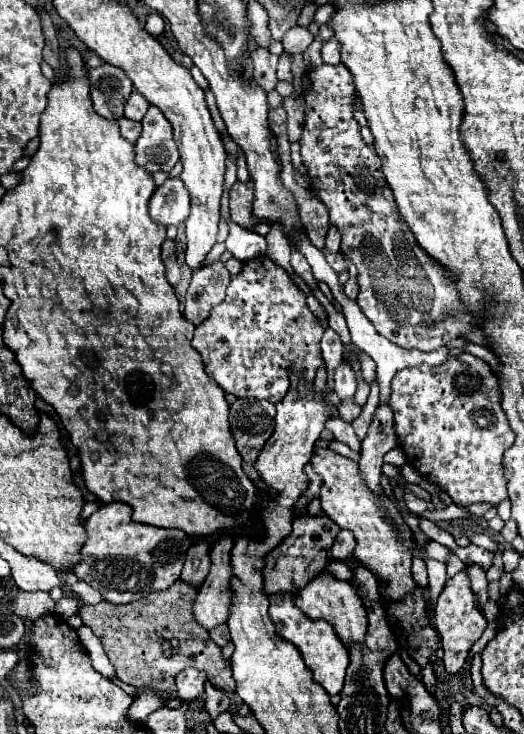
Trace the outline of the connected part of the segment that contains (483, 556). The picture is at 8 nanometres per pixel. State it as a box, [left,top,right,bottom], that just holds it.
[454,544,494,570]

